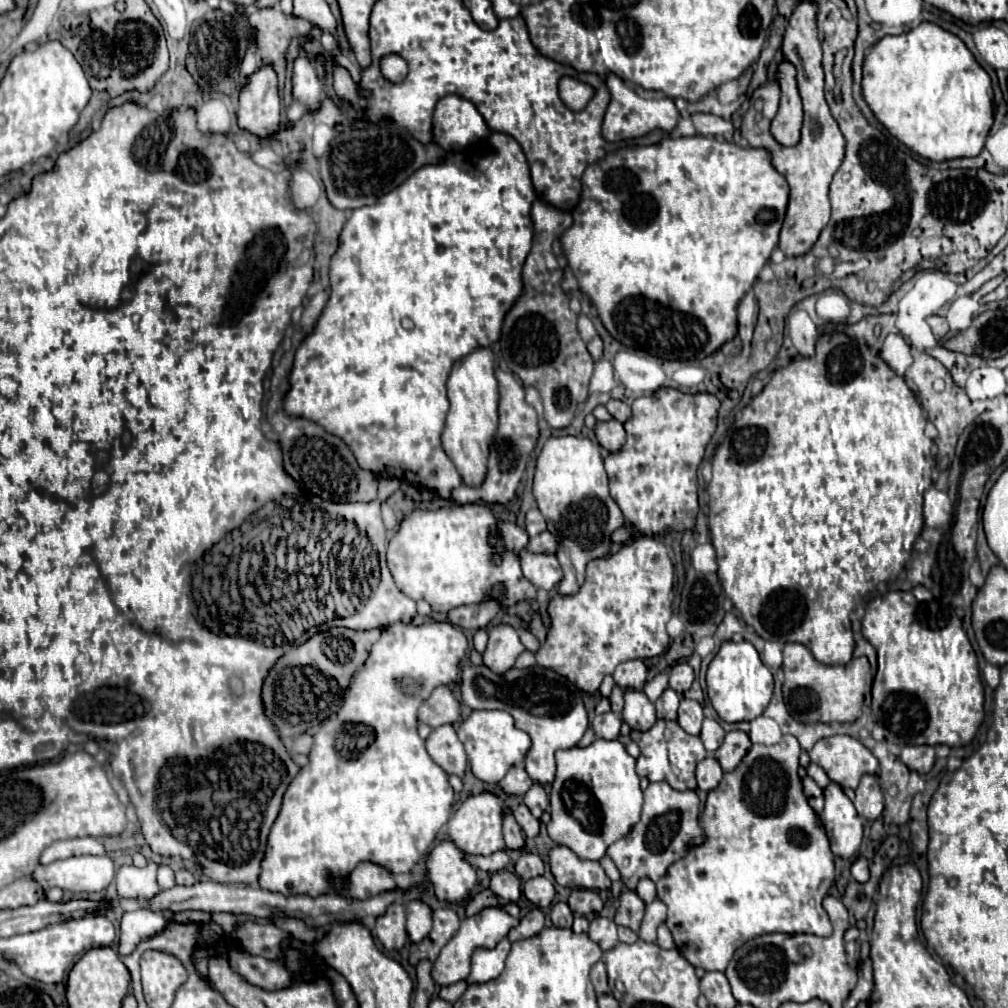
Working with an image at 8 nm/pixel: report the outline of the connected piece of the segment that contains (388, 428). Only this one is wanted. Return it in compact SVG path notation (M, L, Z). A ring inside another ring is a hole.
M492 132L488 136L488 144L490 144L490 152L484 152L480 160L462 160L462 168L458 160L424 166L424 170L416 170L416 174L412 174L412 178L404 182L404 186L398 186L396 190L380 196L376 204L362 206L352 212L352 216L348 218L348 222L340 232L340 246L330 264L332 290L330 290L328 306L324 308L324 314L320 316L316 330L296 350L294 368L290 372L290 390L284 398L284 410L288 410L288 414L304 414L304 418L312 418L314 422L320 422L320 426L324 426L330 434L344 438L344 442L352 446L352 452L356 454L360 466L364 466L366 470L372 470L376 476L394 476L398 480L406 480L416 486L428 488L442 500L450 500L452 490L462 484L456 466L440 446L440 434L450 408L446 394L446 380L450 376L452 366L460 358L464 358L476 348L488 348L500 340L504 316L508 314L508 310L524 290L522 266L526 262L528 250L532 248L532 238L534 238L534 226L530 218L530 210L534 204L534 188L522 146L512 136L502 132ZM404 318L410 318L414 322L414 330L402 328Z

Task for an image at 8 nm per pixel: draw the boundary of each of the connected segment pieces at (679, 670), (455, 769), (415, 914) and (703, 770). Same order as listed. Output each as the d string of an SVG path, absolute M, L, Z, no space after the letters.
M682 662L682 664L676 664L670 672L670 688L676 690L676 694L682 694L684 690L688 690L694 682L694 670L690 664Z
M448 724L432 730L432 734L426 740L426 750L432 756L432 760L448 774L456 774L460 778L466 774L468 760L454 726Z
M412 900L406 906L406 930L412 942L422 942L432 930L432 910L422 900Z
M710 754L706 756L702 762L698 762L696 766L696 780L698 780L698 788L704 792L710 792L718 786L720 778L722 778L722 766L720 762Z

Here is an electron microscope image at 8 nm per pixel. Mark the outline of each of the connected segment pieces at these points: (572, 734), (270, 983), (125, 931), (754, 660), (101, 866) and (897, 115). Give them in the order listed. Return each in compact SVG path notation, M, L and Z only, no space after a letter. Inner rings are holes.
M468 666L462 670L462 700L474 710L504 710L510 712L520 730L532 738L532 748L526 754L526 772L538 784L550 784L556 776L554 752L574 748L588 728L588 716L582 702L582 692L564 676L532 666L528 670L512 668L508 674L492 674L486 666Z
M232 950L230 954L230 964L232 968L242 974L248 982L256 986L264 986L266 990L276 990L284 988L290 984L292 976L280 962L268 962L260 956L250 956L242 950Z
M138 908L134 912L126 912L122 916L122 928L120 928L120 954L132 954L136 946L156 934L160 934L166 926L164 914L154 914L152 910Z
M724 642L718 654L712 658L706 674L708 698L724 722L750 722L760 716L770 704L774 678L772 672L762 664L756 648L750 642Z
M73 856L34 870L42 888L58 886L70 892L100 892L114 880L114 864L108 856Z
M930 22L874 44L864 60L862 92L890 134L932 162L980 154L992 126L990 76L958 36Z

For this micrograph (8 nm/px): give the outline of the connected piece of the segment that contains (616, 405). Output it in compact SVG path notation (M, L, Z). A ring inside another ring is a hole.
M610 400L610 402L606 404L606 408L608 408L608 412L610 412L618 422L622 422L622 424L632 418L632 408L626 406L626 404L620 402L620 400Z

